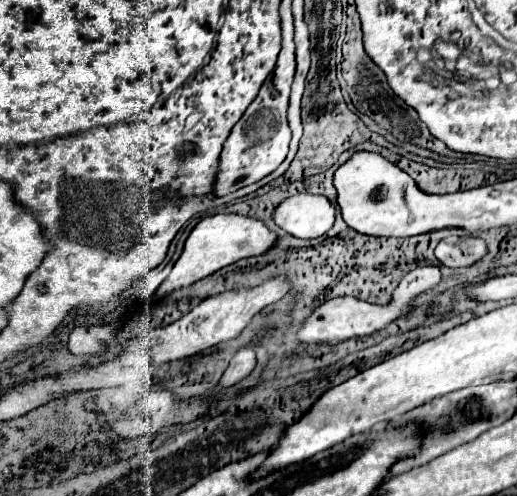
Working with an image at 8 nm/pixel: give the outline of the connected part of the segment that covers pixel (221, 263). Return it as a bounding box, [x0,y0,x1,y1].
[156,213,278,301]

